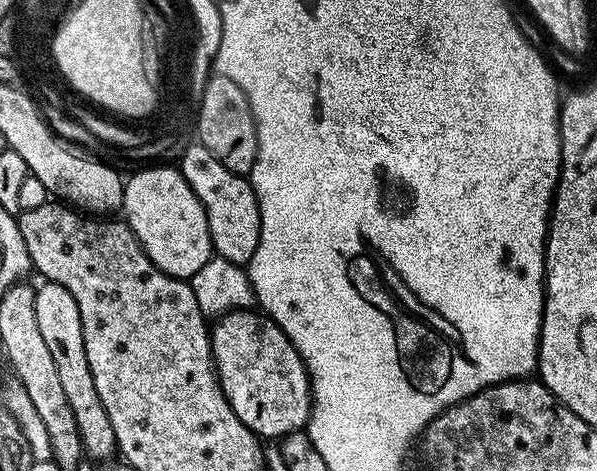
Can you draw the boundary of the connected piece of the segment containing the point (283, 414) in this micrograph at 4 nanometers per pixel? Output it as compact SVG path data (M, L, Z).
M252 310L227 312L211 325L216 377L220 380L220 389L224 391L226 402L230 402L234 414L238 414L240 421L251 432L261 438L283 438L291 432L307 429L312 413L312 381L308 379L306 366L290 338L286 338L286 334L267 316L260 314L256 317L254 313Z

